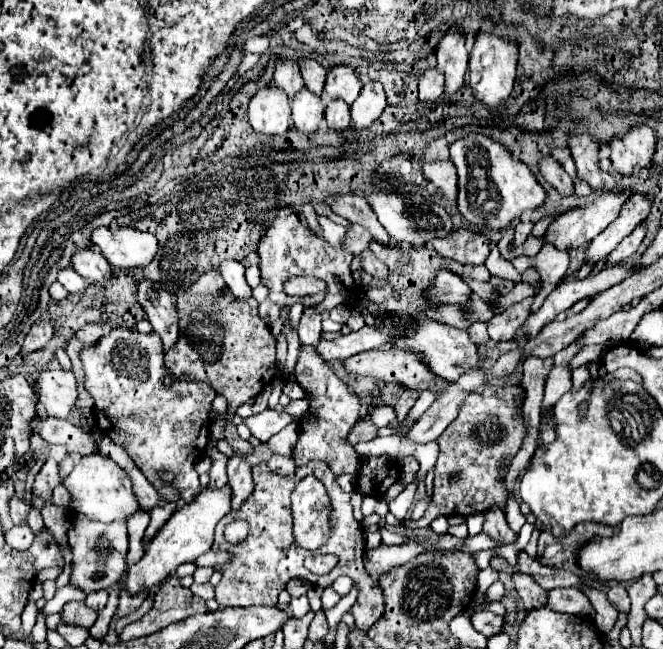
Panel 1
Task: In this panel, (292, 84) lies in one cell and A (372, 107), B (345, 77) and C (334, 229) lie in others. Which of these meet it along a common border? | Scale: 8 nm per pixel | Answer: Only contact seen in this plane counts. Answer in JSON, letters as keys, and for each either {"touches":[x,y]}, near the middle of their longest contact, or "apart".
{"A":"apart","B":"apart","C":"apart"}

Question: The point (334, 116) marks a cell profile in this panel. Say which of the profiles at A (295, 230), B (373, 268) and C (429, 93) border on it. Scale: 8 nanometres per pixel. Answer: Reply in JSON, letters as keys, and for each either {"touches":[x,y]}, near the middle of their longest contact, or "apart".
{"A":"apart","B":"apart","C":"apart"}

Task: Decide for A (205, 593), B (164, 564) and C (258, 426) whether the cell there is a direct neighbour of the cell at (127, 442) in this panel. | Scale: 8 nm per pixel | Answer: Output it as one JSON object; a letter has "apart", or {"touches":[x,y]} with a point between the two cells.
{"A":"apart","B":{"touches":[193,499]},"C":"apart"}

